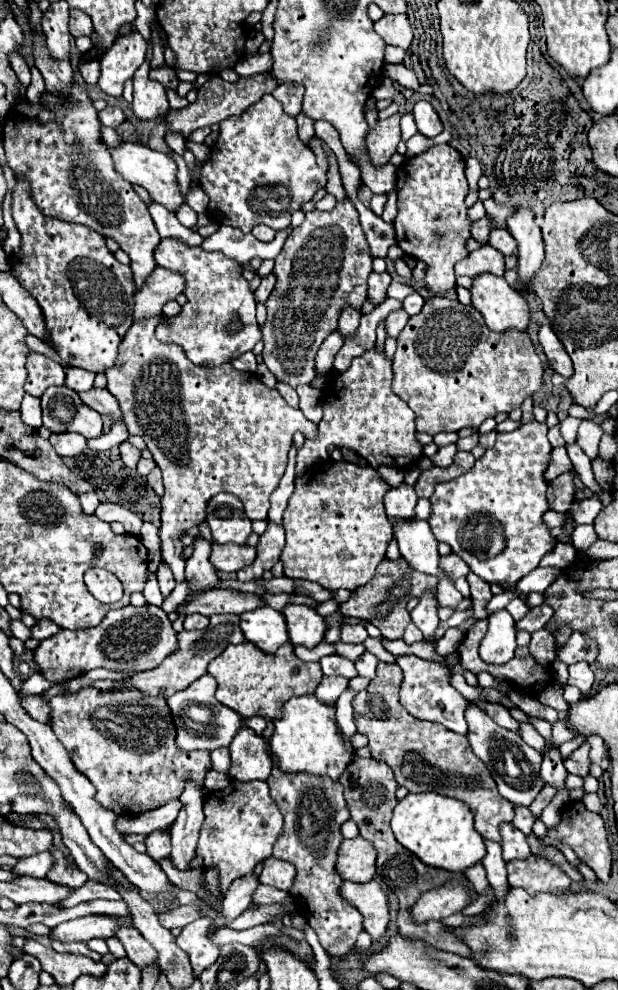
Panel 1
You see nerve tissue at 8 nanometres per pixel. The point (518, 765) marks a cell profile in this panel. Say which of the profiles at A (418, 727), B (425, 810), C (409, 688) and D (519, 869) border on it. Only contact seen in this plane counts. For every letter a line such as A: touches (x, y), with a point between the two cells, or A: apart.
A: touches (489, 769)
B: apart
C: touches (465, 718)
D: apart

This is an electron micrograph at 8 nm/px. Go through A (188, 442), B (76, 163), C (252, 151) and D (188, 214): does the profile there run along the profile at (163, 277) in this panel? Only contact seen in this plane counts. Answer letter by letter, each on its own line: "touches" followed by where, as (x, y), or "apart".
A: touches (148, 317)
B: touches (146, 279)
C: apart
D: apart

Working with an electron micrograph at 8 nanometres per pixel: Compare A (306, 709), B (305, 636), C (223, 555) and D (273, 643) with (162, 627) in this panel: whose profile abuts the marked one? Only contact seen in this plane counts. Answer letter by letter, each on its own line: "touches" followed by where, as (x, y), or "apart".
A: apart
B: apart
C: apart
D: apart

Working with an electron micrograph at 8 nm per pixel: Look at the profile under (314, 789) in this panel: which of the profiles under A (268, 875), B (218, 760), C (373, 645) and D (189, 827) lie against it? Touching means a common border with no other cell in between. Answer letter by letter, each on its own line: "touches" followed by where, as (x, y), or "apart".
A: touches (291, 865)
B: apart
C: apart
D: apart

